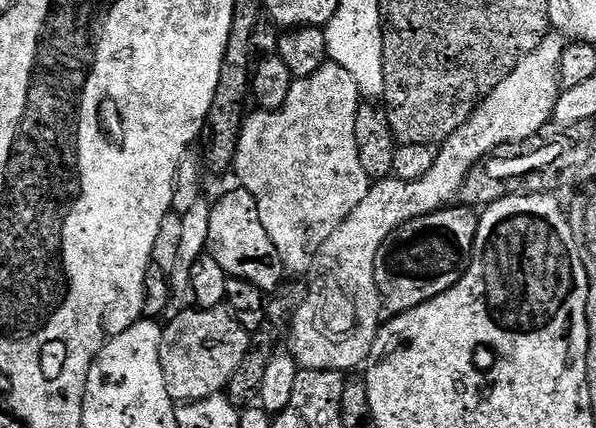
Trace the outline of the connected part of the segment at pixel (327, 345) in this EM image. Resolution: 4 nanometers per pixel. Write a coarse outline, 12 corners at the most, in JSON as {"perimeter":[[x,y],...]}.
{"perimeter":[[547,34],[442,142],[419,182],[376,181],[321,244],[289,353],[355,372],[381,325],[375,261],[452,205],[498,146],[554,119]]}

